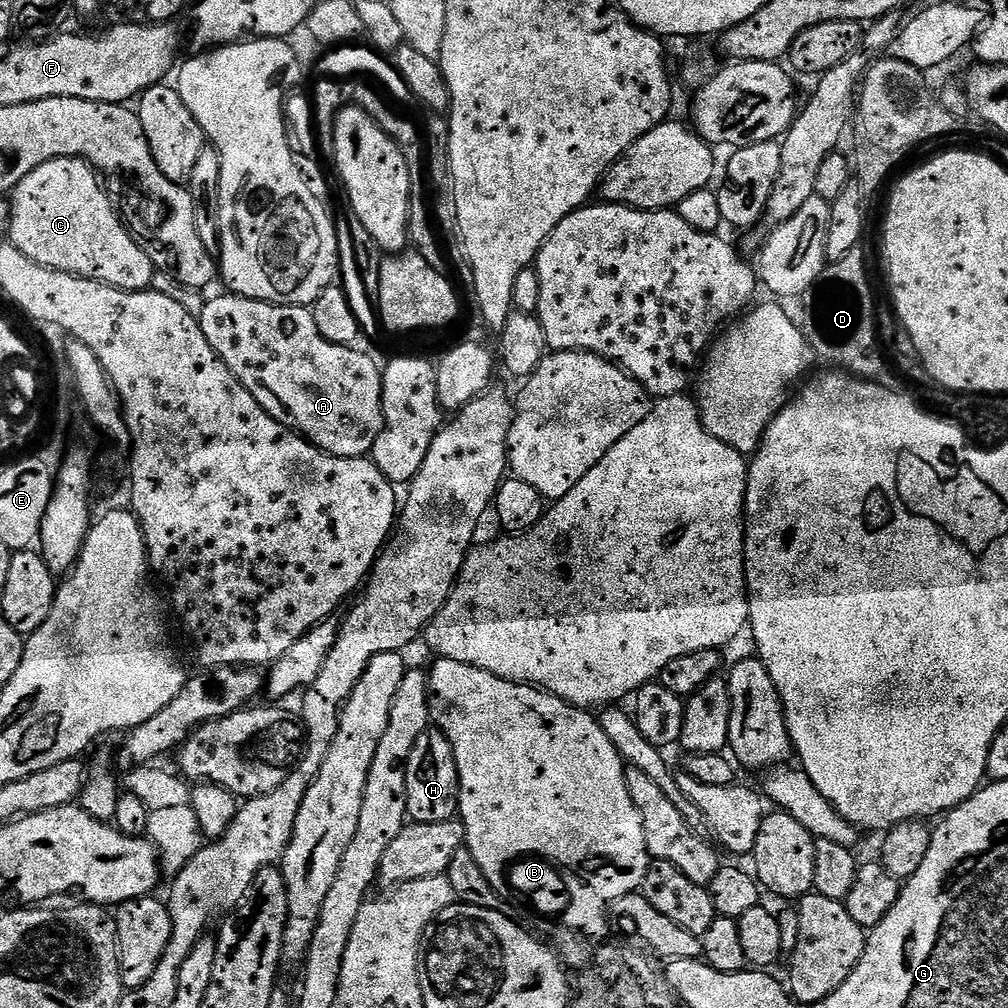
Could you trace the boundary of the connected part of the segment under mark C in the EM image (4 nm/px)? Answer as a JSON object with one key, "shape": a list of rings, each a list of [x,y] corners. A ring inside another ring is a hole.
{"shape":[[[59,157],[31,170],[10,193],[12,213],[8,219],[7,239],[35,264],[97,280],[127,292],[151,289],[154,275],[152,259],[140,249],[140,244],[128,231],[120,218],[117,205],[104,193],[98,177],[96,168],[87,160],[74,157]]]}

